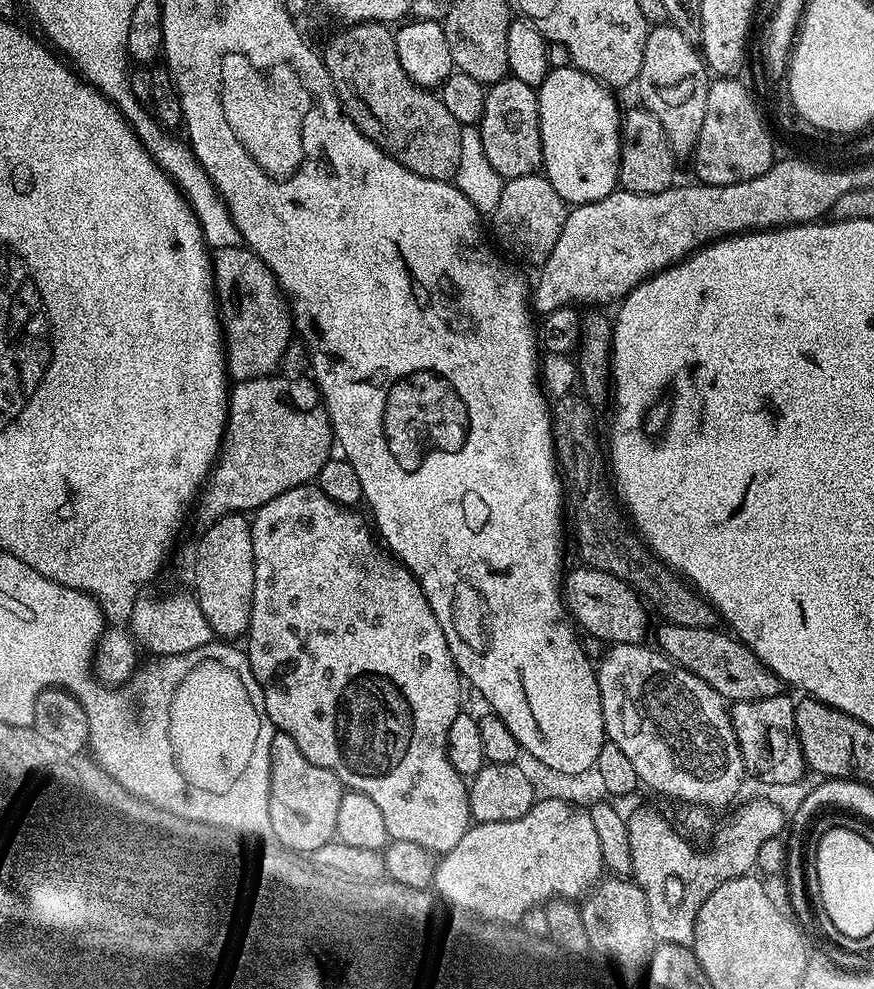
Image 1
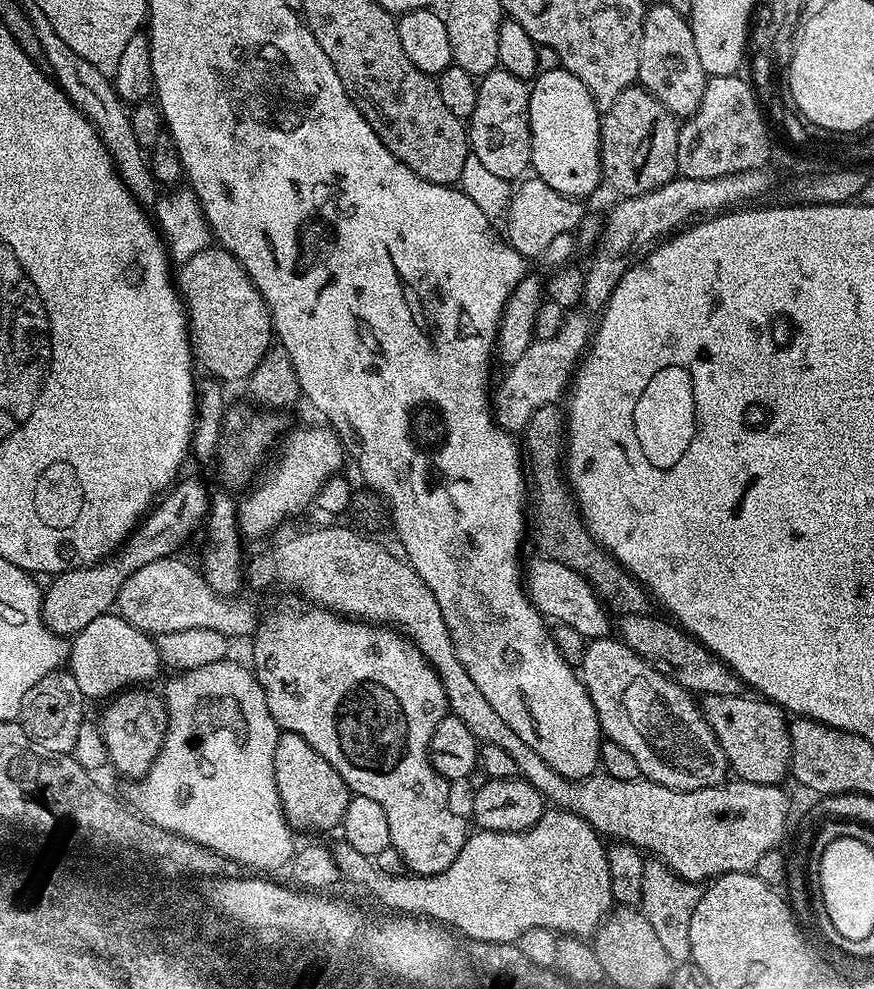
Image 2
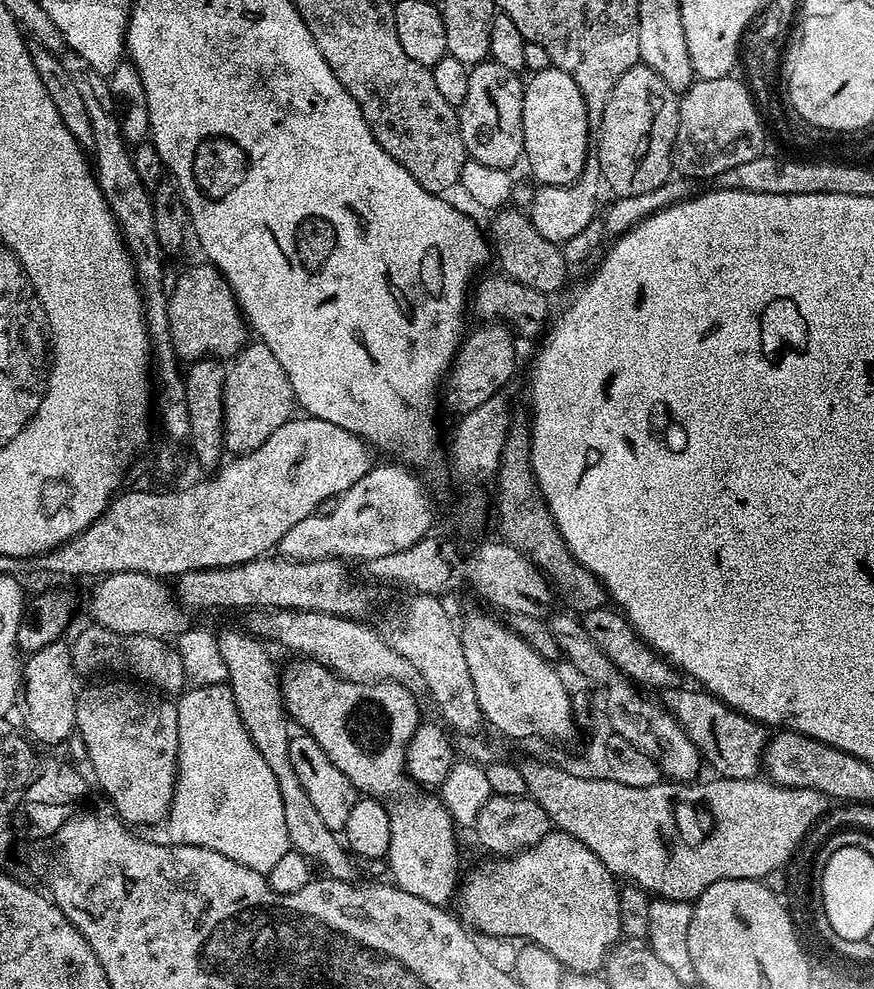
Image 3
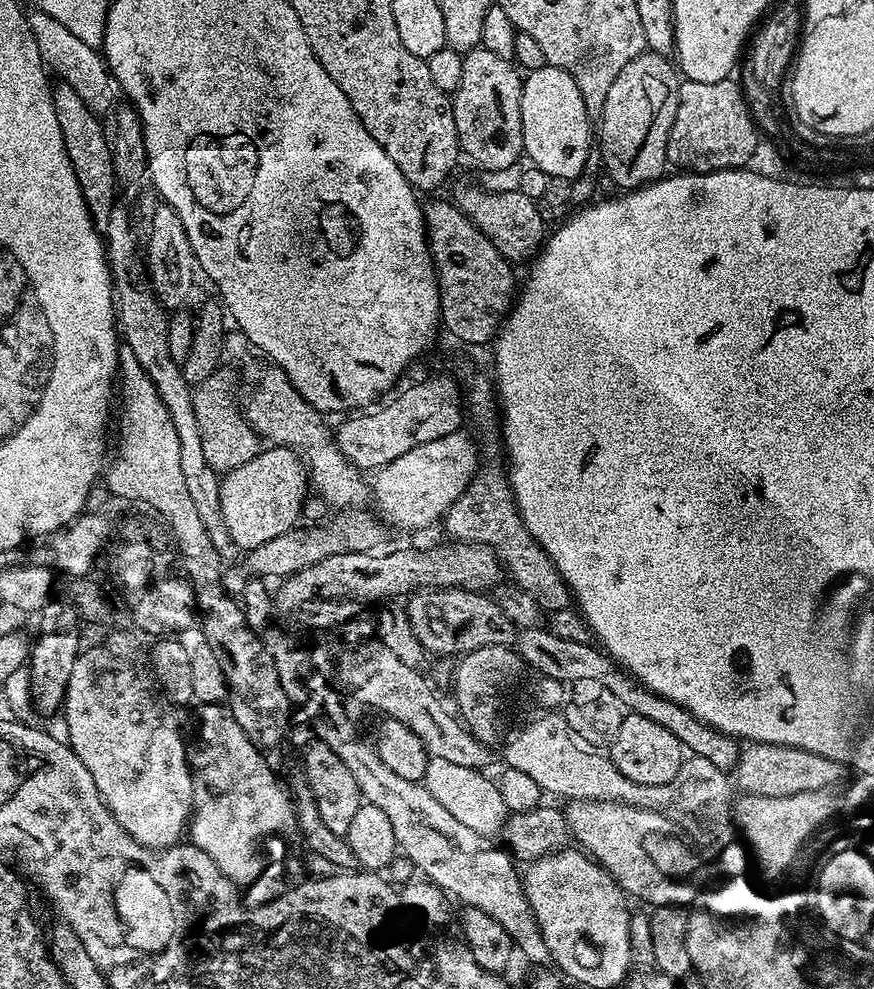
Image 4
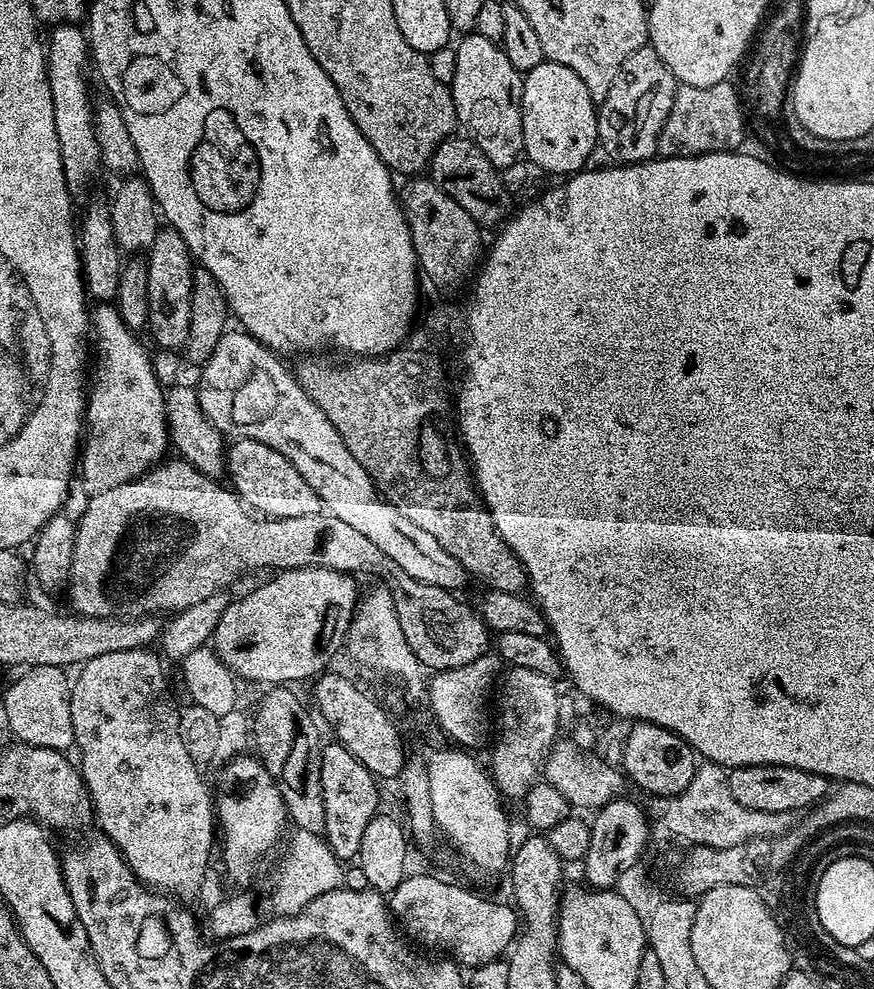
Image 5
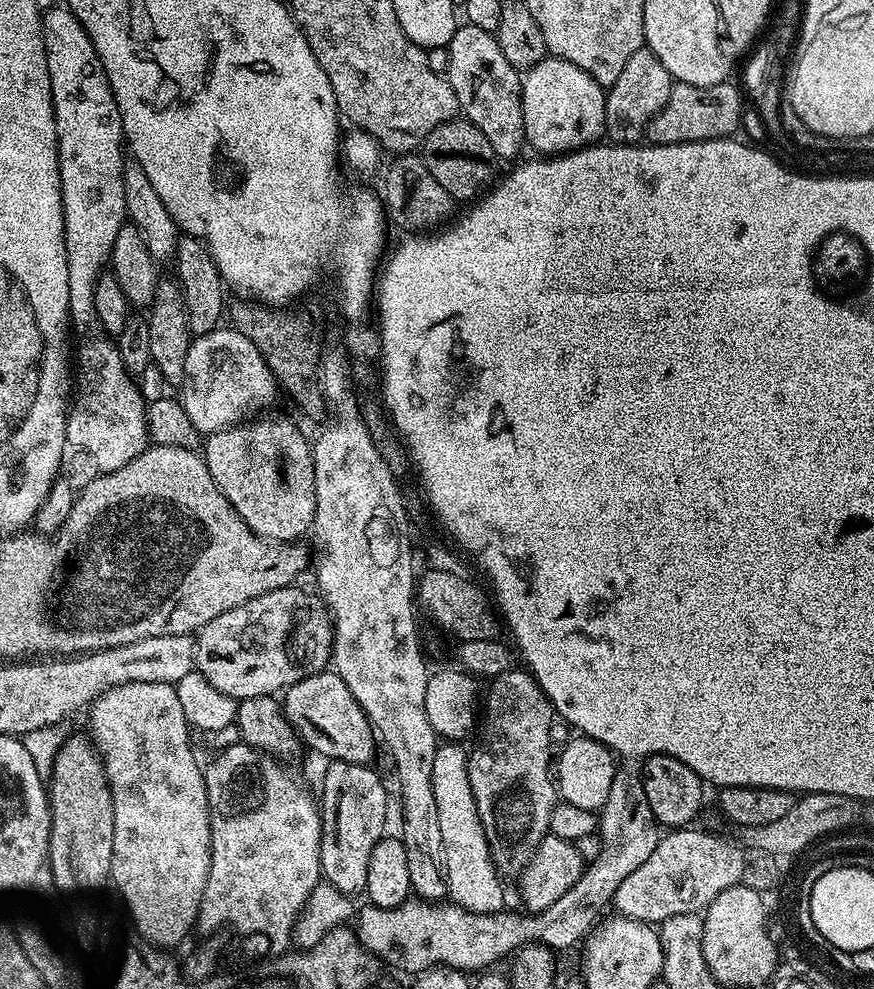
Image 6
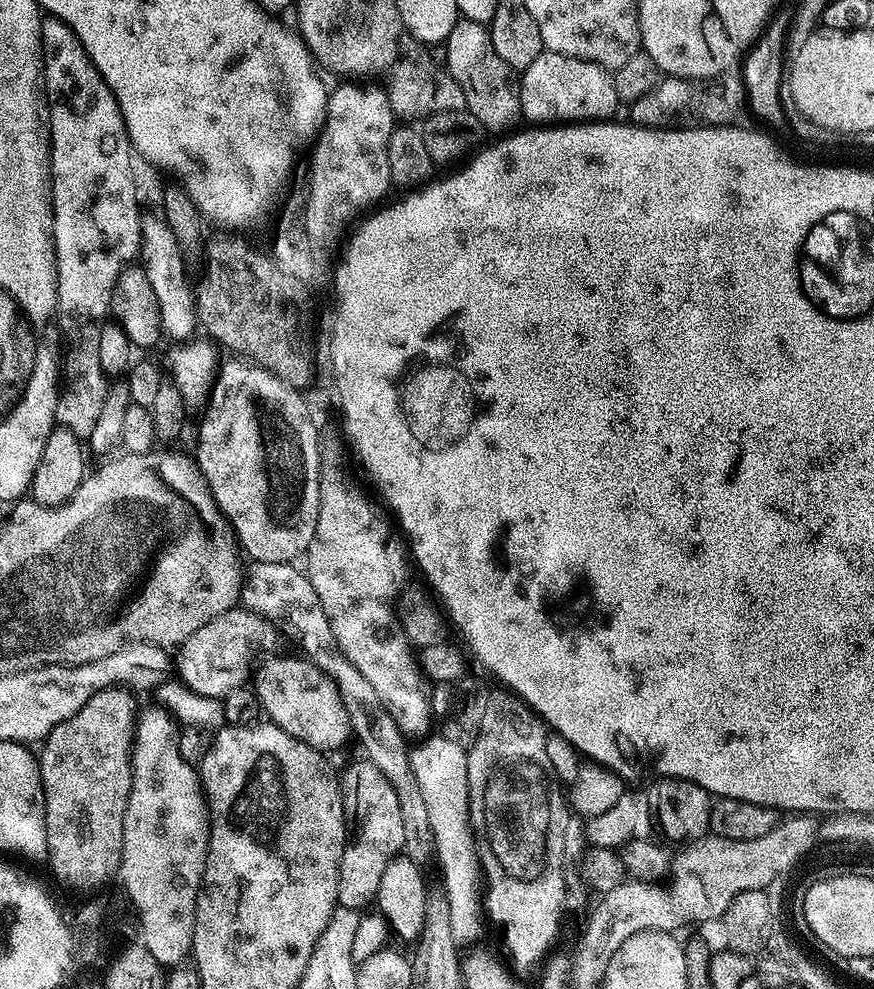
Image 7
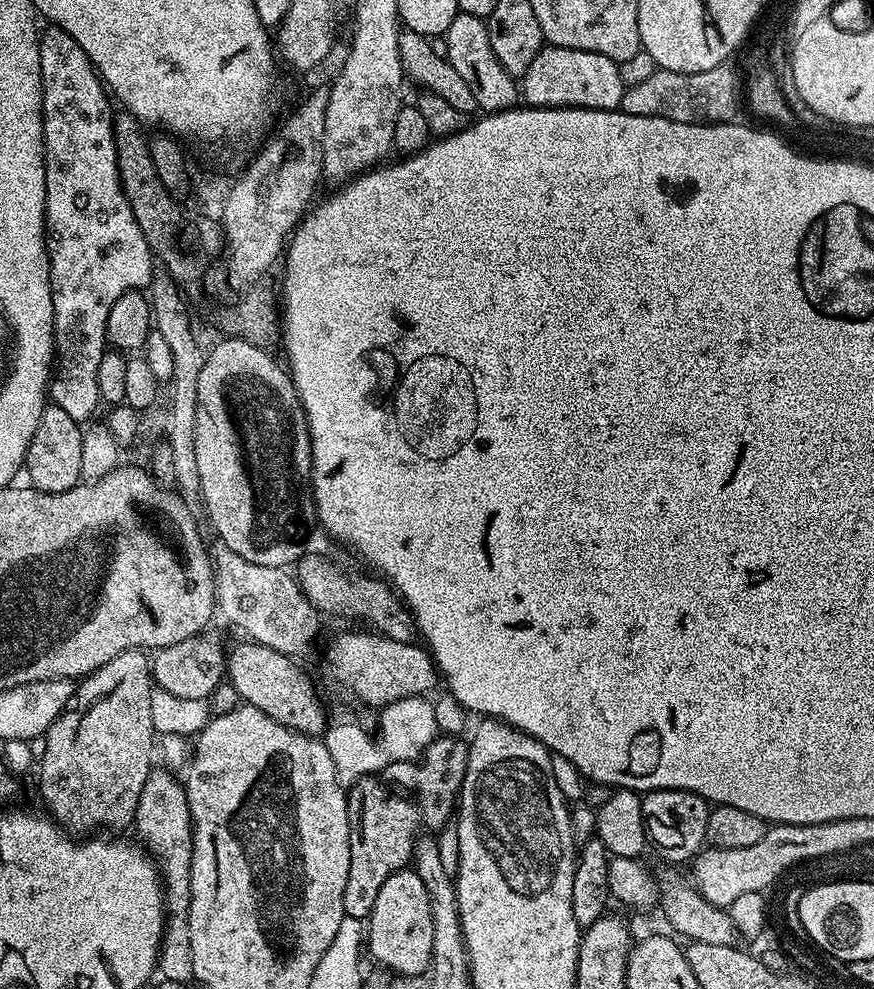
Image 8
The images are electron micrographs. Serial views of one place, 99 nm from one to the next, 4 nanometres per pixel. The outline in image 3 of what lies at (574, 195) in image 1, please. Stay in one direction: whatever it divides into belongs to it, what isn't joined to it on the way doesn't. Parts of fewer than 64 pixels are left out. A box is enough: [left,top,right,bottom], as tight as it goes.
[522,67,590,185]

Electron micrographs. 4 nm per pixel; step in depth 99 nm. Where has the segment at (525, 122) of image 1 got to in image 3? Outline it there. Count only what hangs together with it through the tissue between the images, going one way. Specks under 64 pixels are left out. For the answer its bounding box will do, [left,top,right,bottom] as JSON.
[458,58,525,170]

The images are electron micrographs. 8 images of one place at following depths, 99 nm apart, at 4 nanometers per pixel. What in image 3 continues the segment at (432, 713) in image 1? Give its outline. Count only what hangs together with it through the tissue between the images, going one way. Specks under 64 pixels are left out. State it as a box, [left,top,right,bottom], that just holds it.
[280,658,460,908]

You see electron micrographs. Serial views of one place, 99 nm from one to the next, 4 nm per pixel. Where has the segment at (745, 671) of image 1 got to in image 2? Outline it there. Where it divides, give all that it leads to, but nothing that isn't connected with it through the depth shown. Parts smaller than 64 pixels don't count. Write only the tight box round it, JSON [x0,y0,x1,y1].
[618,615,745,697]

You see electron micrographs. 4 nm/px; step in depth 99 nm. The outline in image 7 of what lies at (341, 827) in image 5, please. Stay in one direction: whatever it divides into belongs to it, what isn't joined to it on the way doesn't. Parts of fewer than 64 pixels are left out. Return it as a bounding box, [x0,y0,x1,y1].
[336,758,404,910]

